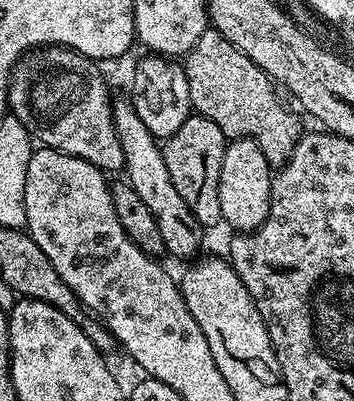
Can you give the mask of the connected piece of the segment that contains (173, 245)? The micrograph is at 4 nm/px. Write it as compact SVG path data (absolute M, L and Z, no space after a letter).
M126 98L123 99L114 100L111 112L115 118L115 132L125 153L123 165L126 182L130 183L133 189L137 189L137 197L141 197L141 201L145 201L145 206L157 217L161 237L165 237L167 255L190 260L200 254L199 246L203 243L204 228L200 227L193 217L189 205L185 205L181 193L173 189L173 181L169 181L169 169L165 169L165 157L160 140L153 138L149 129L145 129L145 121L137 117L135 104Z

